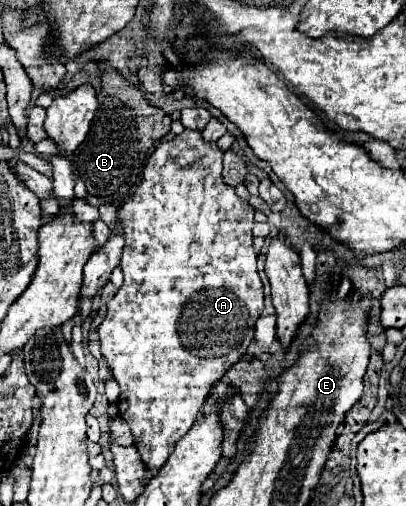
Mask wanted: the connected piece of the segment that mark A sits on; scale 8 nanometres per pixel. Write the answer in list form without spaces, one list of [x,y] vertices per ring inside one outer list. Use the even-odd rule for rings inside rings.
[[[184,128],[182,134],[176,134],[170,142],[160,142],[156,146],[156,150],[152,152],[152,156],[148,158],[148,164],[142,172],[142,182],[138,184],[134,198],[130,198],[122,210],[118,212],[122,226],[124,226],[124,236],[126,236],[126,246],[122,252],[122,260],[120,260],[120,268],[124,272],[124,284],[122,288],[114,294],[114,298],[108,302],[108,312],[104,322],[98,326],[98,336],[100,336],[100,352],[104,356],[104,360],[108,362],[110,372],[114,374],[118,386],[120,386],[120,398],[118,398],[118,410],[120,410],[120,418],[124,422],[128,422],[128,426],[132,428],[132,436],[134,436],[134,446],[140,452],[140,458],[144,460],[146,468],[150,468],[152,472],[160,470],[168,456],[174,450],[174,444],[192,428],[196,414],[200,412],[200,406],[204,402],[204,398],[210,392],[210,386],[216,384],[218,380],[222,380],[222,376],[226,374],[226,370],[240,360],[240,356],[248,350],[248,344],[254,338],[254,324],[258,320],[258,316],[264,310],[264,286],[262,280],[258,276],[256,270],[256,252],[252,246],[252,226],[254,226],[254,210],[250,208],[248,202],[240,200],[234,192],[232,186],[226,186],[226,182],[222,182],[222,156],[224,152],[218,148],[216,142],[206,142],[202,138],[200,130],[190,130]],[[182,332],[202,332],[210,336],[210,340],[214,342],[214,332],[216,332],[216,356],[198,356],[194,354],[194,350],[186,348],[182,342]]]

